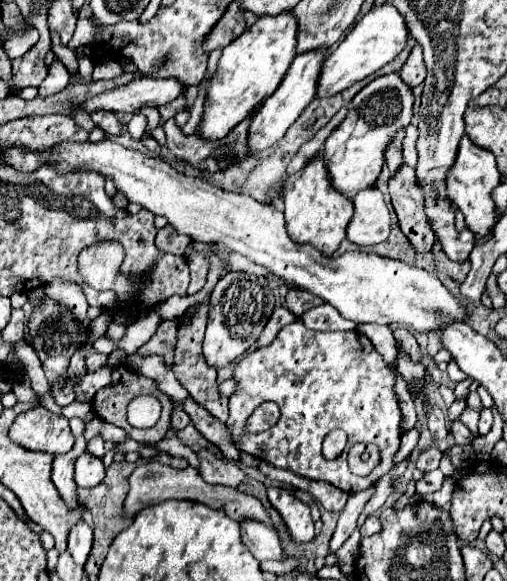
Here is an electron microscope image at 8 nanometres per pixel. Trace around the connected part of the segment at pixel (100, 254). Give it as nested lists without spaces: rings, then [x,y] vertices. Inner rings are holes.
[[[103,241],[82,250],[78,256],[78,267],[85,283],[96,291],[118,291],[126,299],[126,295],[140,287],[132,279],[124,279],[124,274],[119,272],[124,259],[124,249],[117,241]],[[96,273],[104,273],[96,277]]]

